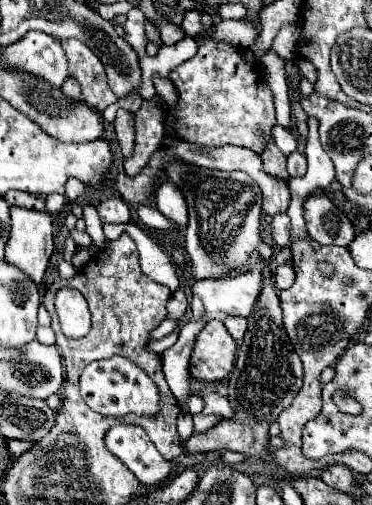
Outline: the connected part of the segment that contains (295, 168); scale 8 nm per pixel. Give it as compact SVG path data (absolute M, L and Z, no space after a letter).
M293 152L289 158L287 158L287 170L289 170L289 176L303 176L307 172L307 160L305 156L301 156L299 152Z

